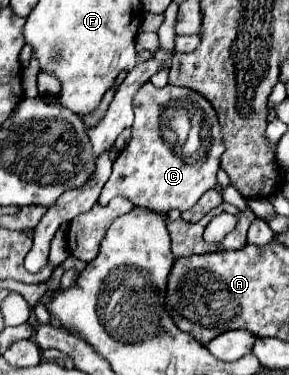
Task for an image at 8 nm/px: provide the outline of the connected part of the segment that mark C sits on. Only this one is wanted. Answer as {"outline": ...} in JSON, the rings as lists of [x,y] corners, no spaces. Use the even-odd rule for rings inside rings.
{"outline":[[[151,82],[143,84],[137,90],[133,98],[133,110],[135,110],[135,122],[131,126],[133,130],[131,140],[120,152],[119,158],[113,162],[113,174],[99,196],[99,204],[107,204],[115,196],[125,196],[131,202],[135,202],[135,206],[151,208],[157,212],[169,212],[171,208],[179,208],[181,212],[189,210],[207,190],[217,186],[215,174],[219,170],[219,160],[221,154],[225,152],[225,144],[221,138],[221,126],[217,122],[215,110],[201,94],[193,90],[171,84],[167,84],[165,88],[155,88]],[[177,100],[189,100],[191,102],[189,106],[201,112],[199,148],[189,156],[175,150],[163,136],[165,112]]]}

